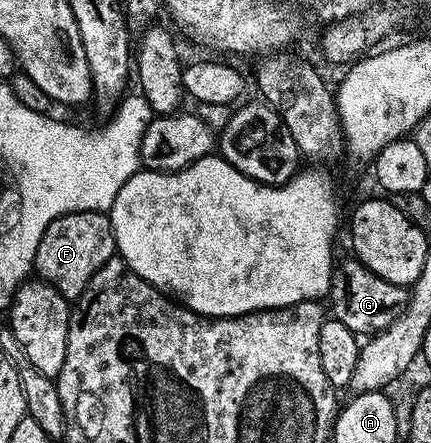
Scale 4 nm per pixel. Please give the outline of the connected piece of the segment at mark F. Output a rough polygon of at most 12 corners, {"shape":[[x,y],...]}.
{"shape":[[85,209],[46,227],[34,269],[82,295],[117,256],[108,213]]}

